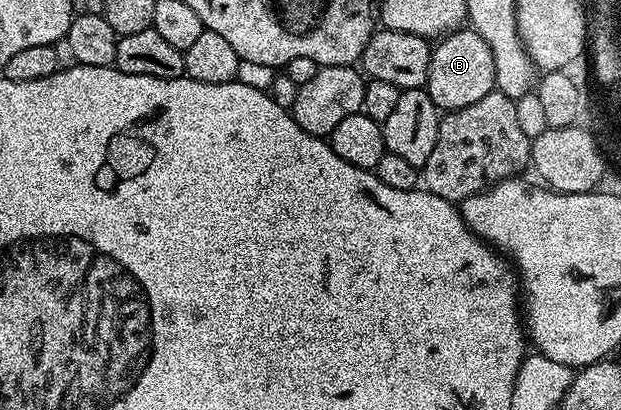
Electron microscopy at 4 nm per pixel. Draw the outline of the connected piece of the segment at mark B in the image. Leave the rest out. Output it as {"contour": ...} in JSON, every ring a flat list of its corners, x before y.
{"contour":[[460,29,442,36,431,48,425,89,433,105,443,113,465,109,465,105,473,105,473,101,481,101,481,97,496,90,493,49,485,45,485,37,473,29]]}

